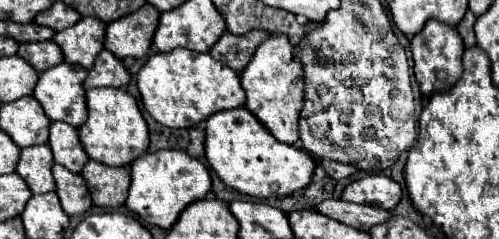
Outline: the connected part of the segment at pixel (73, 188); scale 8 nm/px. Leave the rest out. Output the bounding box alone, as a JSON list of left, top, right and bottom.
[52,164,92,216]

